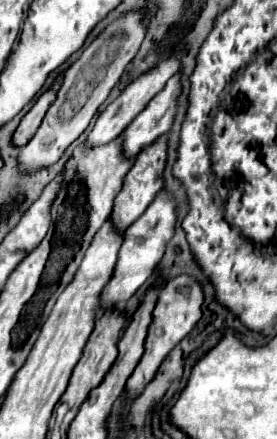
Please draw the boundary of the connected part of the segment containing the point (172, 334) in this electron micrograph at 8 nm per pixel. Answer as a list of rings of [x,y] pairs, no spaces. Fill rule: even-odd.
[[[176,276],[172,278],[158,294],[158,302],[156,308],[152,312],[152,326],[148,328],[148,338],[146,338],[146,346],[144,346],[144,354],[136,366],[136,370],[132,372],[132,376],[128,378],[128,392],[130,396],[136,396],[142,392],[142,388],[154,378],[160,362],[164,360],[164,356],[194,328],[194,324],[200,320],[204,294],[202,294],[202,286],[196,282],[196,278],[192,276]]]

